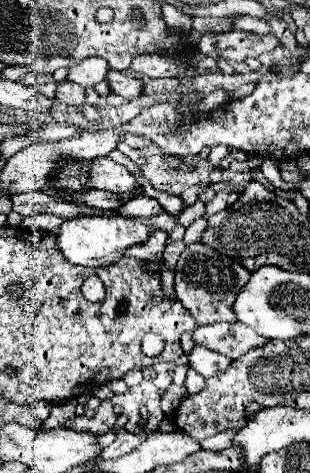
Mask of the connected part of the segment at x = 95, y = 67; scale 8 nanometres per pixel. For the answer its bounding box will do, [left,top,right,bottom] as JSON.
[68,58,110,88]

